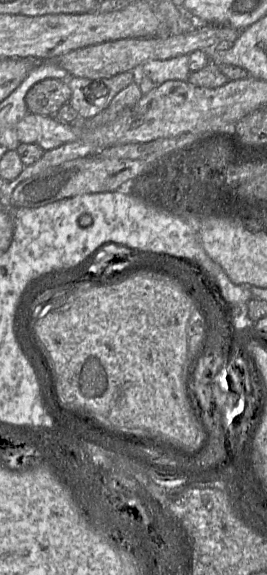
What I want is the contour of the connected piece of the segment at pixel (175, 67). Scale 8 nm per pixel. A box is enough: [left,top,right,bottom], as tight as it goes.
[139,55,191,86]

